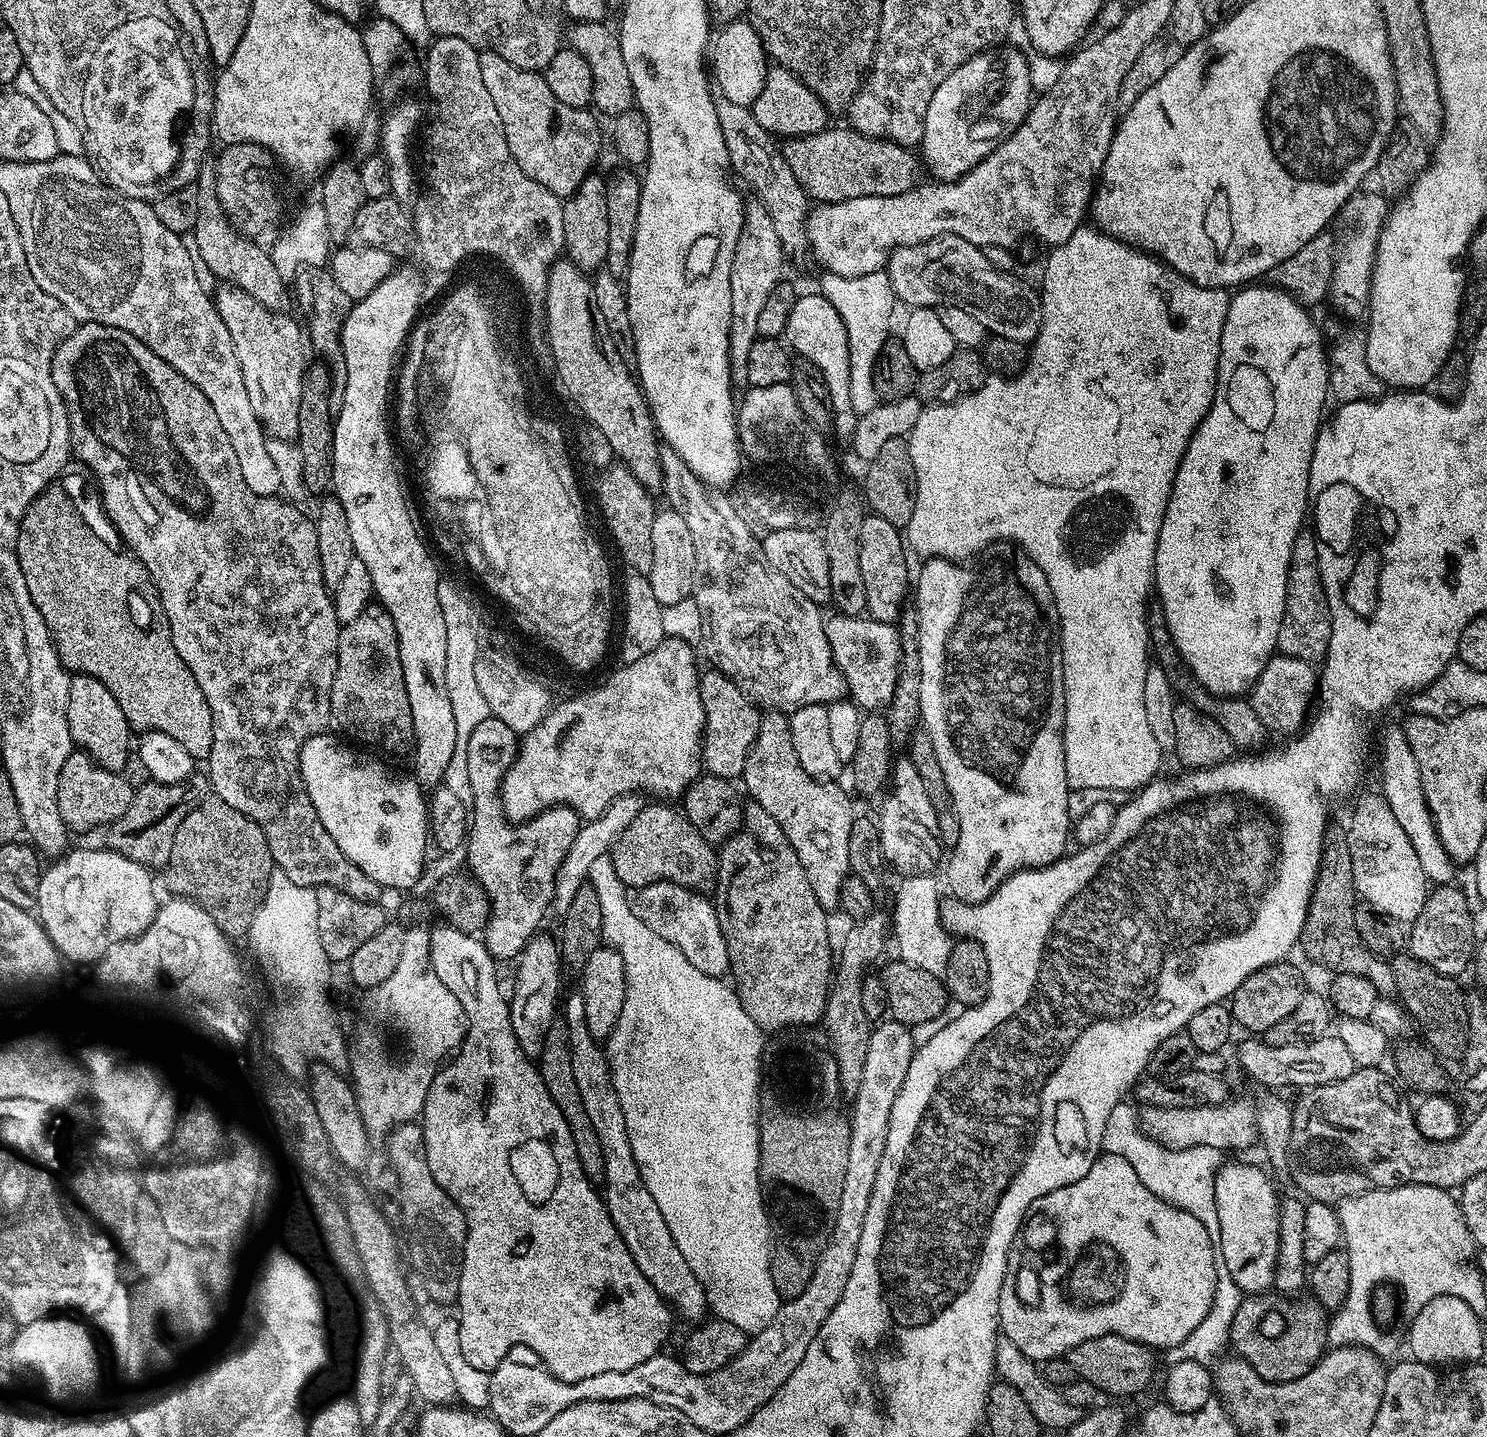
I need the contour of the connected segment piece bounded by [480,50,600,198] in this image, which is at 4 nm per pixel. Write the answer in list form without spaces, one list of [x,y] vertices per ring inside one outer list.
[[[487,50],[480,52],[480,65],[482,82],[486,90],[490,90],[490,98],[494,98],[514,162],[522,166],[526,175],[556,196],[573,196],[585,178],[593,175],[595,168],[592,167],[600,156],[597,117],[588,108],[575,108],[566,106],[566,102],[558,102],[541,73],[510,66],[506,58]]]

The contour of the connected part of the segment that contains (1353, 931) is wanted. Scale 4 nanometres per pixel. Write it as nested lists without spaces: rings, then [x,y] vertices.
[[[1329,827],[1323,837],[1323,845],[1320,872],[1316,876],[1312,902],[1308,905],[1308,922],[1304,926],[1302,948],[1322,967],[1329,968],[1329,973],[1358,974],[1358,978],[1366,978],[1366,982],[1370,982],[1370,986],[1374,986],[1374,990],[1381,997],[1395,997],[1396,983],[1391,963],[1385,957],[1375,956],[1370,946],[1362,942],[1358,926],[1354,926],[1358,897],[1345,829]]]

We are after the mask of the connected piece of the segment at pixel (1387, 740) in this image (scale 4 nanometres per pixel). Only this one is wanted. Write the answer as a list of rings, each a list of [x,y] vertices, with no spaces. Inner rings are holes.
[[[1401,725],[1388,727],[1382,736],[1382,789],[1381,795],[1392,809],[1398,824],[1402,826],[1415,853],[1418,854],[1423,872],[1429,881],[1436,884],[1447,883],[1453,868],[1451,856],[1447,854],[1437,838],[1425,804],[1425,794],[1422,792],[1421,770],[1410,744],[1406,741]]]

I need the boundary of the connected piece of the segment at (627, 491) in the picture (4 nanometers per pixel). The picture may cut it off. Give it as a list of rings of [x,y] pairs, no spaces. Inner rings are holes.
[[[613,462],[608,468],[599,473],[600,477],[600,512],[604,515],[604,524],[620,551],[620,556],[632,567],[636,574],[646,574],[650,566],[654,566],[653,531],[654,518],[658,505],[652,501],[653,493],[626,465]]]

